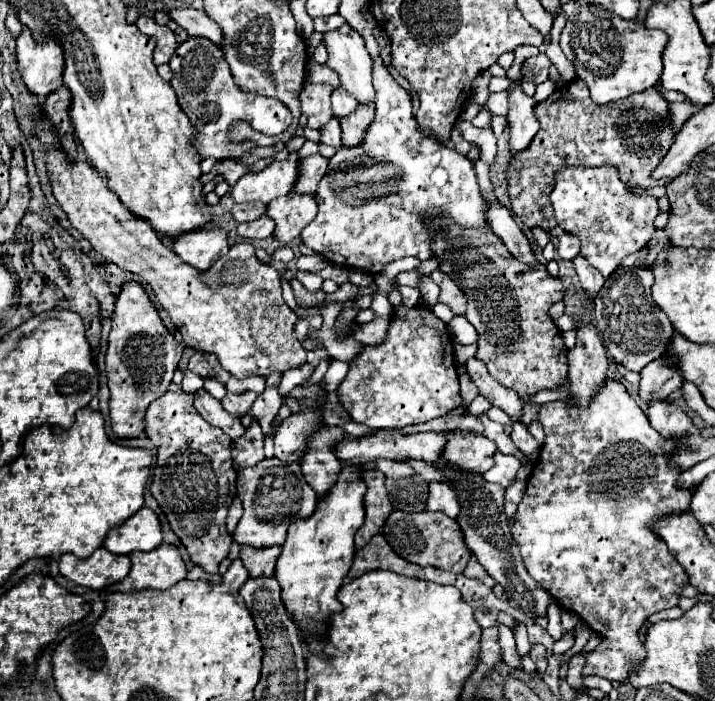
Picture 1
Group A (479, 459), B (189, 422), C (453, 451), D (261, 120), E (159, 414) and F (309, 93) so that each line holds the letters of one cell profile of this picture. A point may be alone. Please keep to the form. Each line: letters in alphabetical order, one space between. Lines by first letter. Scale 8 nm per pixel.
A C
B E
D
F

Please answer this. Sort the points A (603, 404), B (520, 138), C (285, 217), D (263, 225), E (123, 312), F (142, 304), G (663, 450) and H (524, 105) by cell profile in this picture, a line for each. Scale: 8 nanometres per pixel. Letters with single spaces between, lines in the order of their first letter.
A G
B H
C
D
E F

